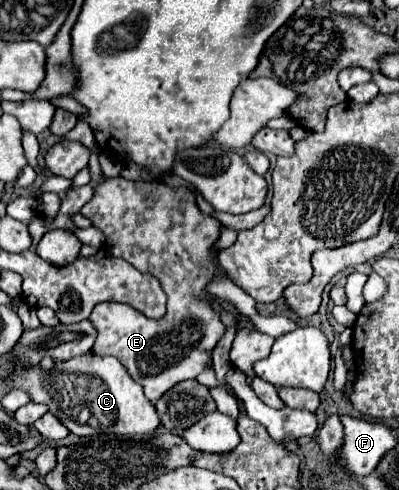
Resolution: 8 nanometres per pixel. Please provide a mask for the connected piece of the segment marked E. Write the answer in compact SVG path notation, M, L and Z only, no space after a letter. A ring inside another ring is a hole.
M106 178L104 182L96 184L92 200L84 204L80 214L92 220L92 226L96 226L106 234L106 248L114 256L128 260L140 272L156 276L160 280L162 290L166 290L168 304L166 304L166 314L160 320L148 320L142 312L136 312L136 308L118 302L96 304L90 316L94 328L98 330L92 352L100 356L116 356L124 364L132 380L142 384L146 398L154 404L174 384L196 378L212 362L210 352L224 334L224 324L220 322L218 314L206 302L198 300L198 296L210 298L208 294L204 294L204 286L210 282L214 274L224 272L216 264L216 260L212 260L212 244L218 240L222 224L214 216L200 212L194 194L188 188L182 186L172 188L160 182L144 182L144 180L130 182L122 178Z

